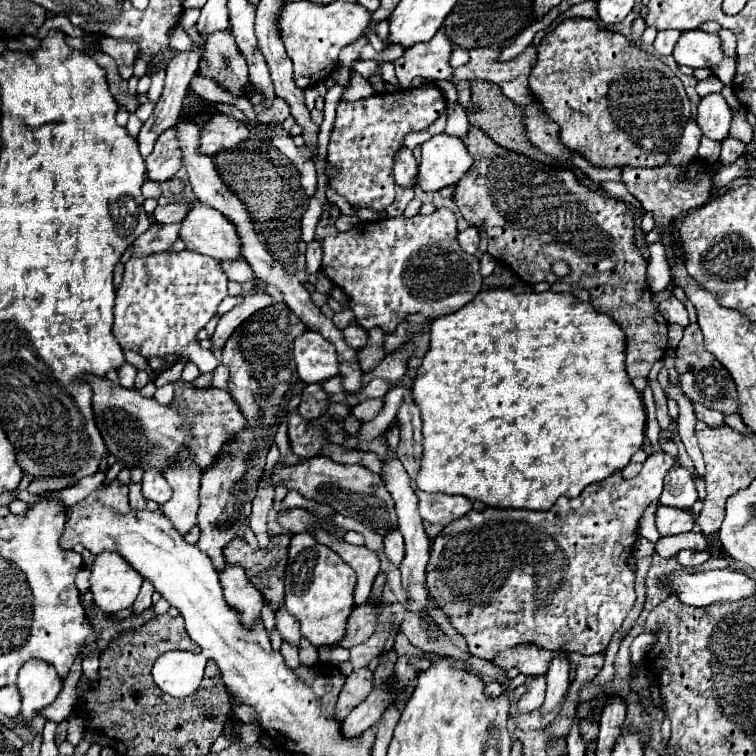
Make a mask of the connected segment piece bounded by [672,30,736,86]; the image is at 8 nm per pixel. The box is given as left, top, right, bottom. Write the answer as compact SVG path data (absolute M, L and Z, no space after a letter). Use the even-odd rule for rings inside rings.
M702 30L682 32L674 52L676 64L690 68L710 68L724 86L730 86L736 74L736 60L726 58L720 50L720 38Z

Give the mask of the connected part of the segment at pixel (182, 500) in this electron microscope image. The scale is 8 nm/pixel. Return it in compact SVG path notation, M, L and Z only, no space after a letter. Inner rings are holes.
M182 452L182 458L172 468L164 470L166 482L172 486L172 498L160 506L162 514L170 520L170 524L186 534L196 524L198 512L198 488L200 488L200 470L188 458L188 452Z

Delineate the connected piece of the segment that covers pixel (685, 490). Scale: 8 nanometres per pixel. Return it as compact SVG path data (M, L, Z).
M676 464L664 478L664 492L658 502L662 506L688 510L694 506L696 500L698 500L698 496L696 496L696 486L694 486L692 474L686 468Z

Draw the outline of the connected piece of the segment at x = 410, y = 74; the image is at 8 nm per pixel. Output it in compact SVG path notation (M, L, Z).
M442 30L436 32L430 42L418 42L410 46L398 60L394 60L394 70L400 86L408 88L416 76L424 80L450 80L450 54L452 42Z

